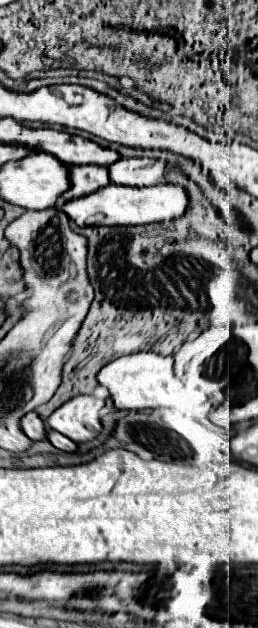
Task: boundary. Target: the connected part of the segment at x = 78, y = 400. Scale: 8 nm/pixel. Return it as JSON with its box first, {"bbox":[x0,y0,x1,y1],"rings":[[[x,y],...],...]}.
{"bbox":[48,395,104,443],"rings":[[[78,395],[72,401],[66,401],[60,405],[50,417],[48,423],[58,433],[66,435],[74,443],[92,441],[100,431],[100,409],[104,407],[104,401],[92,397],[92,395]]]}

